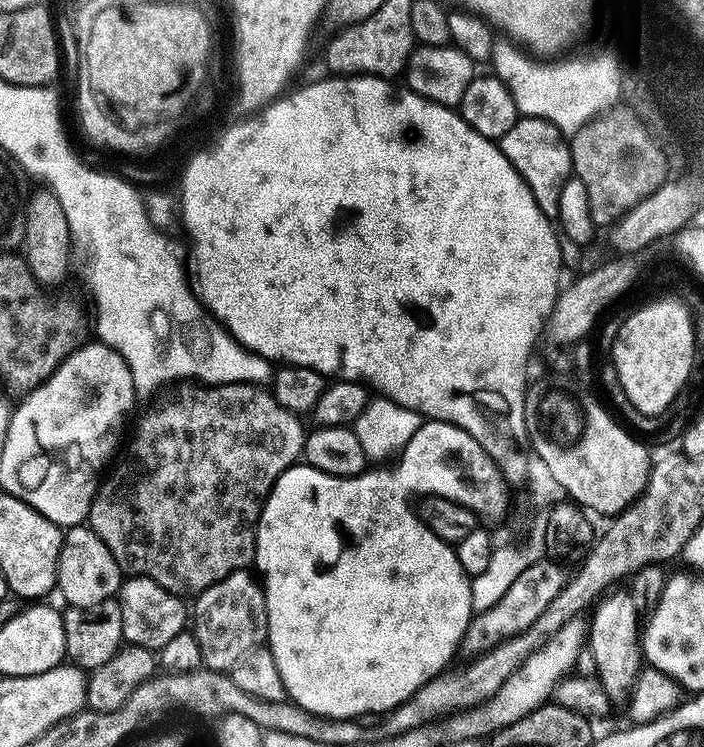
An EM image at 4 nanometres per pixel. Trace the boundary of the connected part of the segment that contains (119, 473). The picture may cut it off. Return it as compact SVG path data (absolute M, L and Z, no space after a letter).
M210 384L181 388L184 389L169 404L162 405L157 412L146 413L137 422L124 461L116 469L113 467L100 487L96 489L96 496L88 511L86 524L87 527L95 530L98 538L102 538L102 542L106 542L110 554L114 554L114 558L125 573L150 578L181 598L195 598L210 586L214 586L214 582L226 578L231 572L247 569L255 561L256 524L260 521L264 503L271 494L276 479L301 459L306 428L300 425L301 417L297 413L280 406L271 391L259 384Z

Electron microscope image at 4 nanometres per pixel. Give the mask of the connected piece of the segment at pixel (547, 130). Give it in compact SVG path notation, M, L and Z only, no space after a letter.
M520 116L514 122L514 126L510 126L510 130L506 130L506 134L500 137L498 147L506 159L518 170L518 174L530 186L530 190L534 194L534 202L538 202L542 214L546 214L550 218L558 217L558 198L562 198L562 186L573 175L572 150L564 133L558 131L553 124L542 118Z

